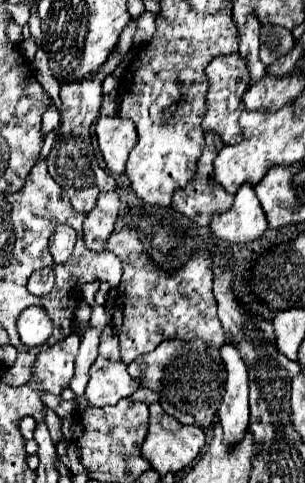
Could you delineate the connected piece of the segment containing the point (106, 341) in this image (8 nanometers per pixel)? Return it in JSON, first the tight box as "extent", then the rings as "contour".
{"extent":[98,326,120,362],"contour":[[[106,326],[100,334],[100,348],[98,348],[98,354],[102,358],[108,358],[112,362],[120,360],[120,346],[118,346],[118,336],[114,334],[114,328],[112,326]]]}

